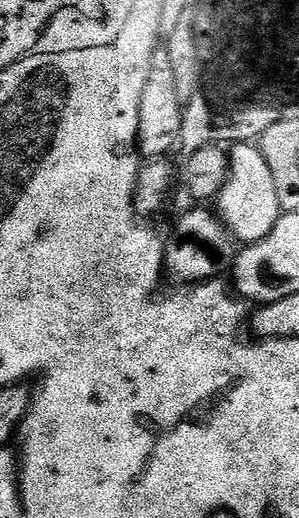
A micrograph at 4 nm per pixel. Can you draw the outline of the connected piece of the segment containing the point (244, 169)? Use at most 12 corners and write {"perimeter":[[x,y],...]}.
{"perimeter":[[228,151],[215,210],[238,243],[263,240],[283,211],[263,152]]}

